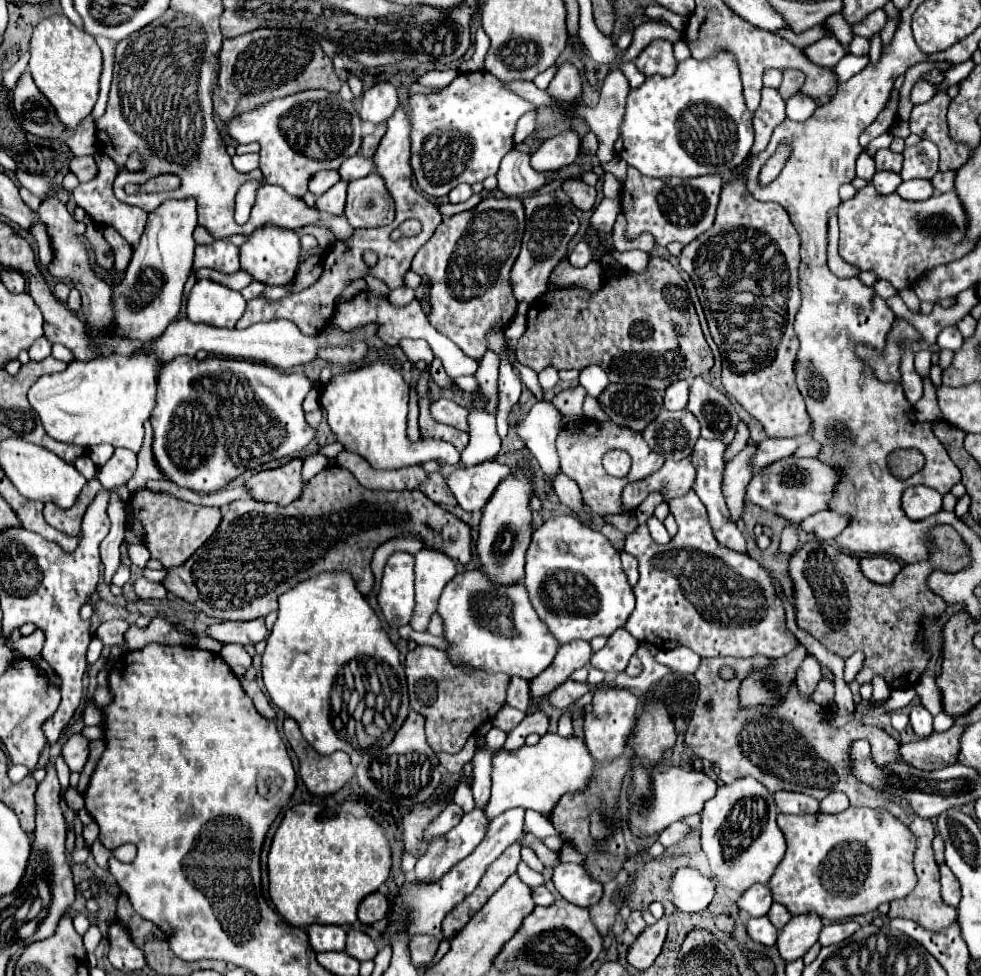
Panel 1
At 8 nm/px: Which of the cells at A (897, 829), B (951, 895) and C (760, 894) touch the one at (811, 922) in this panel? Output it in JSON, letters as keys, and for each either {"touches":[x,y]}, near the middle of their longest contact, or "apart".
{"A":{"touches":[811,912]},"B":"apart","C":"apart"}

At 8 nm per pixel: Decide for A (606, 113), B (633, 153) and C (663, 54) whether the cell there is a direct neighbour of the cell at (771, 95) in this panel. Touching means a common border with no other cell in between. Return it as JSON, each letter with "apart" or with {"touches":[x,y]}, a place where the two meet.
{"A":"apart","B":{"touches":[753,134]},"C":"apart"}

